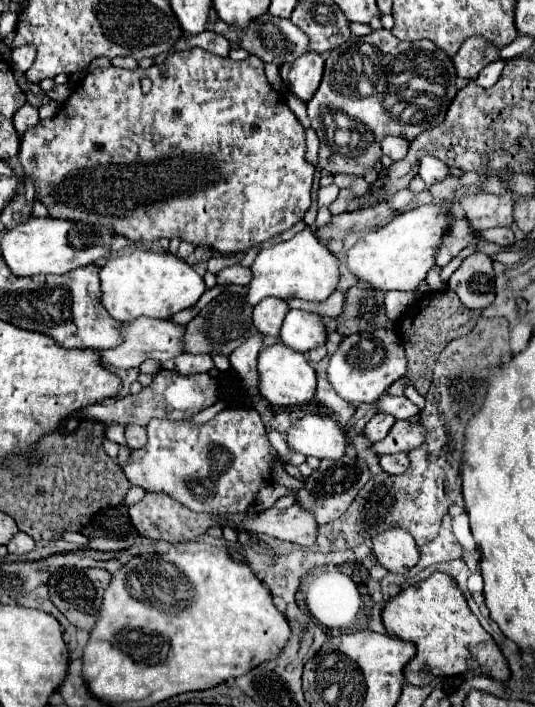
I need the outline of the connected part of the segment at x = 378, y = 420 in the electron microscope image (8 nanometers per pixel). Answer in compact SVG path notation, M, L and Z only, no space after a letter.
M376 414L376 416L366 424L364 434L366 434L366 438L368 438L372 444L374 444L374 442L380 442L380 440L386 438L386 434L390 432L390 428L392 428L394 422L396 422L396 418L390 416L390 414Z

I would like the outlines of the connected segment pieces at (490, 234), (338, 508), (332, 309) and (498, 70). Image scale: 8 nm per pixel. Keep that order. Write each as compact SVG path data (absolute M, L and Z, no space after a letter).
M490 228L482 232L482 238L500 246L510 246L514 242L514 232L510 228Z
M342 456L340 460L322 460L320 468L314 470L308 480L304 480L304 488L298 492L298 504L316 516L316 522L322 526L332 522L348 510L360 488L370 480L370 468L358 456Z
M336 290L324 302L306 302L306 300L292 298L292 300L288 300L288 306L290 308L302 308L302 310L308 310L308 312L316 312L320 316L338 318L342 314L342 308L344 308L344 294L340 290Z
M496 60L496 62L492 62L492 64L488 64L482 72L480 72L480 76L478 76L478 84L480 86L494 86L496 82L498 82L498 78L500 78L500 74L502 74L502 68L504 68L504 60Z

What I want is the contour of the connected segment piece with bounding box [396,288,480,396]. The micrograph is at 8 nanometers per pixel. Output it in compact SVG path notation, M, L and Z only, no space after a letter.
M444 288L440 292L424 294L398 318L396 328L400 332L400 340L404 344L406 358L408 358L408 372L406 372L408 384L414 386L418 390L418 394L426 396L430 382L432 382L432 370L434 370L434 364L436 364L440 352L444 350L444 346L448 342L468 334L476 326L476 318L478 318L476 314L480 316L480 310L474 312L470 308L464 308L464 304L456 296L456 292L452 292L450 288Z

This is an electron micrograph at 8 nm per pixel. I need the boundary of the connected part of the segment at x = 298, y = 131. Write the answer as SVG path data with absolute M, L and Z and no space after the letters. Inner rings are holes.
M192 48L186 52L168 54L168 58L146 70L122 70L122 68L98 68L86 74L86 80L72 92L68 102L58 110L58 114L50 120L40 120L34 128L30 128L20 144L20 162L22 170L32 176L36 184L36 196L48 208L52 218L76 220L76 222L92 222L100 226L112 228L116 234L126 236L134 242L152 244L160 238L180 238L192 242L196 246L208 246L222 254L242 252L256 244L268 242L276 234L290 230L298 220L304 218L310 208L310 190L314 178L314 166L306 162L306 134L298 118L292 114L284 98L268 84L264 74L264 62L256 56L248 56L246 60L230 60L220 58L208 50ZM142 78L152 80L150 92L142 92Z

